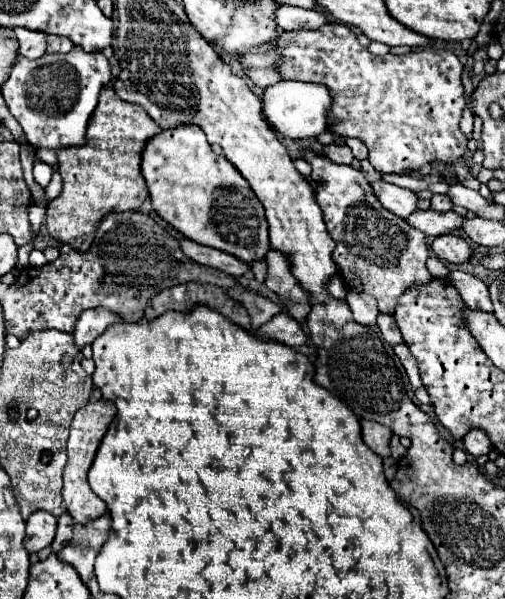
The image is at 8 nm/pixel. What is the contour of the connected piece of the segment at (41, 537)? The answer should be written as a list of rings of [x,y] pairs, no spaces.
[[[36,511],[34,515],[30,515],[26,521],[24,547],[30,553],[36,553],[36,551],[48,547],[56,535],[56,521],[58,519],[46,511]]]

